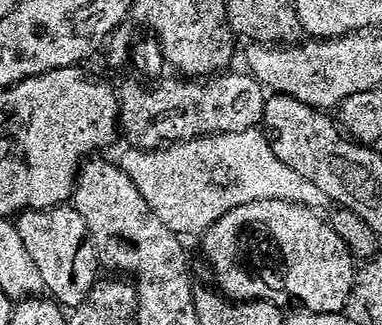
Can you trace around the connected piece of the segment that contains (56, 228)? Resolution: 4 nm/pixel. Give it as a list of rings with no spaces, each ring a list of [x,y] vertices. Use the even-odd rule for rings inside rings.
[[[71,204],[49,206],[46,210],[24,210],[18,215],[17,225],[47,275],[50,293],[64,307],[78,307],[100,273],[99,250],[95,247],[97,238],[86,213],[82,209],[74,210]]]

